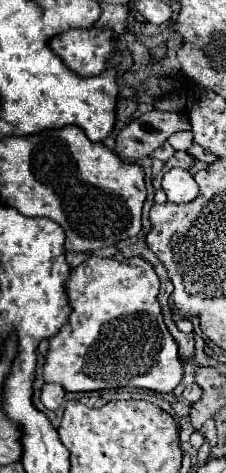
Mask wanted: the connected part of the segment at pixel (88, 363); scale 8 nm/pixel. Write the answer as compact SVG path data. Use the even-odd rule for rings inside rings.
M89 257L71 271L67 293L73 313L65 327L49 339L43 375L65 391L99 391L111 387L143 387L171 393L181 377L177 343L163 323L157 303L161 281L143 257Z

